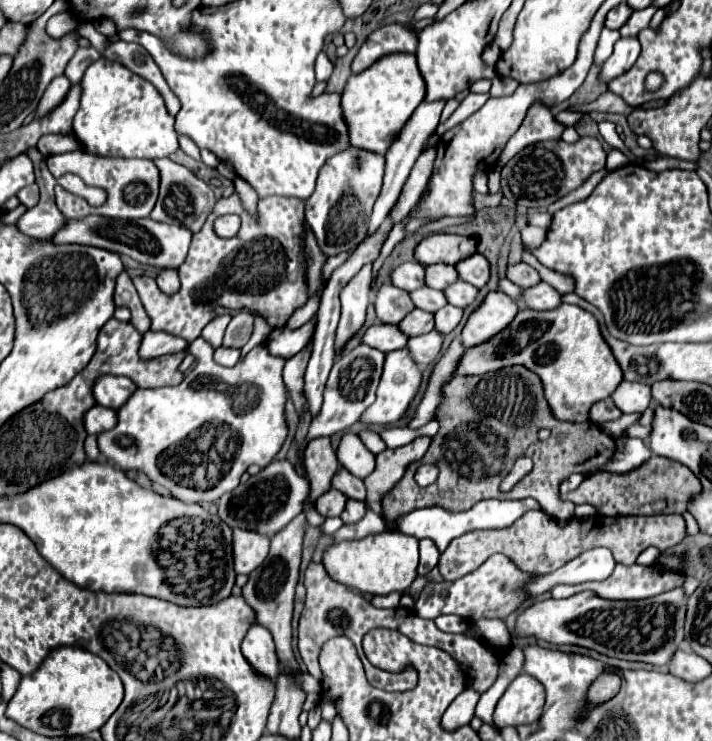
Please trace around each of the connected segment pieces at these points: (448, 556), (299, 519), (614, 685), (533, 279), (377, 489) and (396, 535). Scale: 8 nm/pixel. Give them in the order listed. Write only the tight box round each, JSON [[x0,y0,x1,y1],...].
[[439,510,685,581],[241,515,305,669],[589,673,619,705],[507,263,539,289],[365,437,431,515],[323,531,419,595]]

